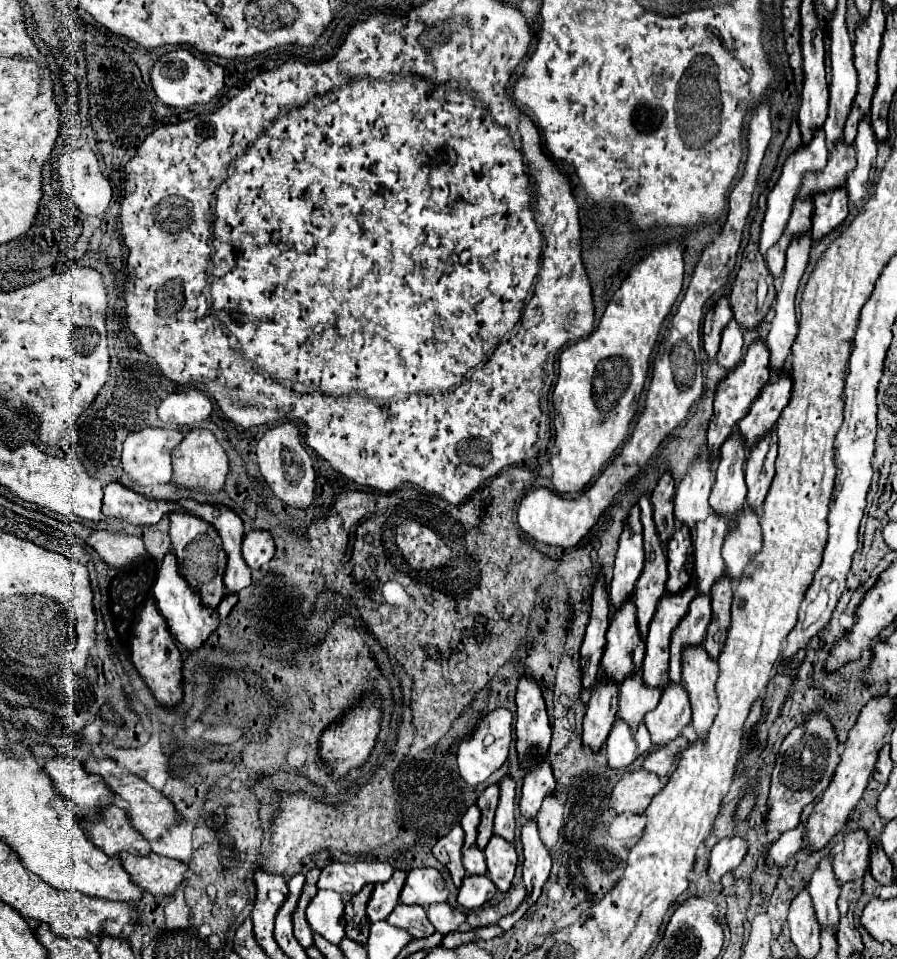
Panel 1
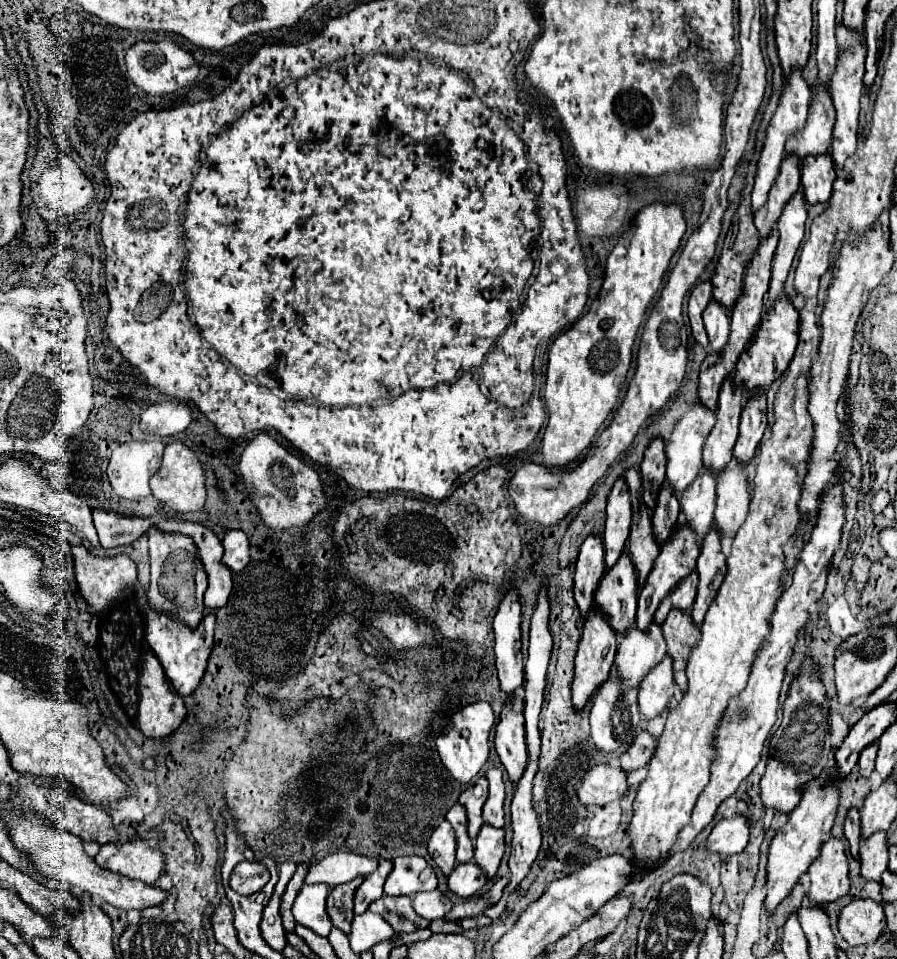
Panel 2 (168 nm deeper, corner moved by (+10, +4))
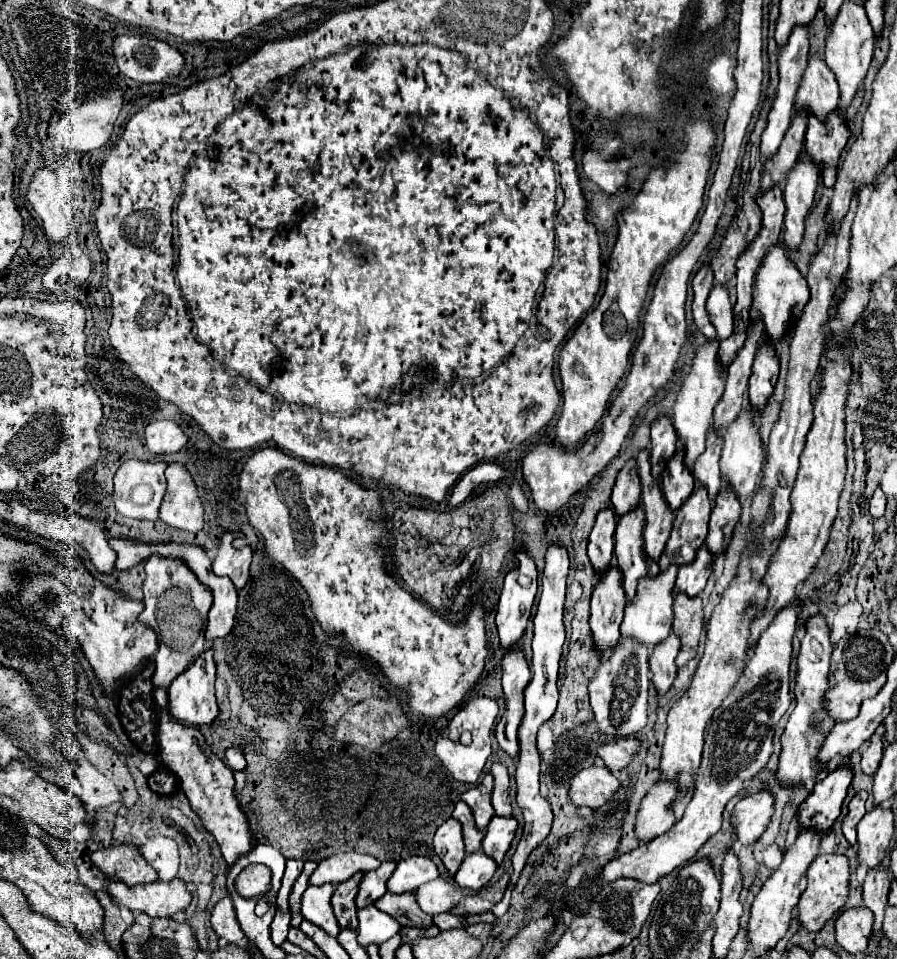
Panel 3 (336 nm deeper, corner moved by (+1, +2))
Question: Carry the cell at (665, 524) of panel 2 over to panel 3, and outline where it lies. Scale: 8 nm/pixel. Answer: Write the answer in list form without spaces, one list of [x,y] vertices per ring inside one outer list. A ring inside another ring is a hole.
[[[676,452],[674,460],[666,464],[666,470],[662,474],[662,492],[672,510],[680,508],[684,500],[694,492],[694,476],[692,472],[686,472],[686,466],[682,464],[682,454]]]

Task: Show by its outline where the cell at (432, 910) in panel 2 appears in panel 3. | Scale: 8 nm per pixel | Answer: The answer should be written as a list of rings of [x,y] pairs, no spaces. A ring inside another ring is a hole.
[[[442,878],[416,890],[418,906],[430,916],[440,912],[450,912],[460,902],[460,898],[462,898],[462,888],[448,884]]]

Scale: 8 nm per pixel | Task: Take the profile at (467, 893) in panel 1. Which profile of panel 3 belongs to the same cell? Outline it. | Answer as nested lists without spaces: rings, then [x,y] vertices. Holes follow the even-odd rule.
[[[474,852],[474,856],[464,858],[454,880],[462,888],[470,888],[470,890],[478,892],[482,886],[486,886],[490,882],[496,868],[498,868],[498,864],[494,864],[494,860],[490,860],[490,856],[486,856],[484,852]]]

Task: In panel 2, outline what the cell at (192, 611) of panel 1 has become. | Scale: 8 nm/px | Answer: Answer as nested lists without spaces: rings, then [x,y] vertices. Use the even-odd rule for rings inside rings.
[[[151,608],[147,610],[147,636],[145,636],[147,644],[157,656],[157,660],[161,662],[169,684],[181,698],[191,696],[201,684],[201,678],[207,670],[209,654],[213,648],[213,624],[215,624],[213,612],[209,612],[201,620],[197,630],[187,630],[187,626],[183,626],[175,618],[167,618],[167,614],[157,614]]]

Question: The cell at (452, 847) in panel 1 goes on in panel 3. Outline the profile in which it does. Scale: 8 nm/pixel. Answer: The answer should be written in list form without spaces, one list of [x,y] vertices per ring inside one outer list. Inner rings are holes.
[[[448,818],[434,834],[434,850],[444,862],[446,870],[454,876],[460,868],[466,852],[464,852],[464,840],[462,840],[462,826],[458,820]]]

